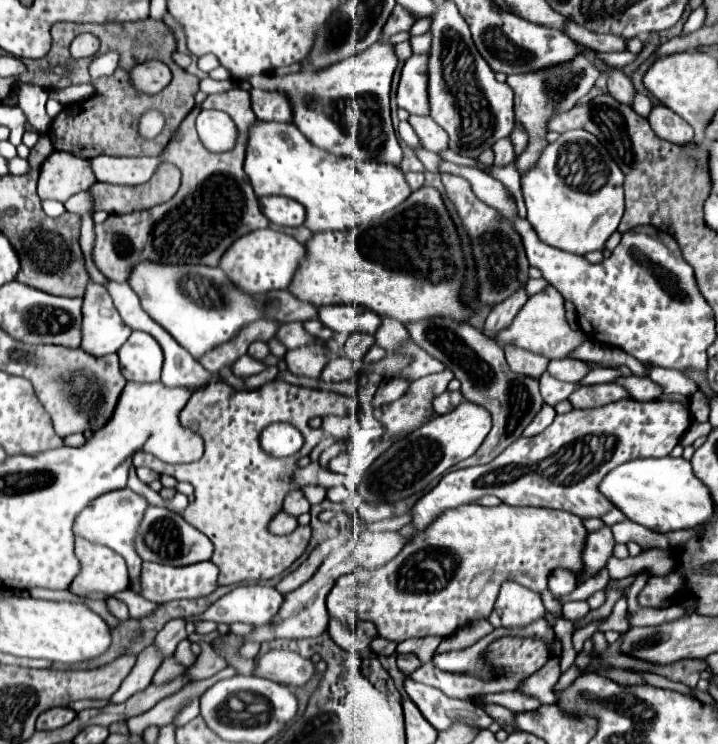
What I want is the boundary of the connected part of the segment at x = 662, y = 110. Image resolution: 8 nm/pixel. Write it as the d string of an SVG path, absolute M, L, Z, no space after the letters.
M658 104L650 110L648 122L650 122L652 130L668 142L672 140L674 144L688 144L694 138L692 126L686 124L684 118L676 116L676 112L672 112L670 108L666 108L662 104Z

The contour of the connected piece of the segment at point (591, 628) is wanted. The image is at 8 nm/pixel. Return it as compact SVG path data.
M598 620L591 622L587 626L574 632L572 636L572 643L577 653L582 651L585 640L597 631L598 626L604 621L605 620Z

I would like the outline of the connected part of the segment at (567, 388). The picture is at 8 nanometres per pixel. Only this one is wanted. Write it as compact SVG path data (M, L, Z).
M544 372L540 378L540 394L542 394L544 402L550 406L566 400L574 392L574 388L576 388L576 384L560 382L560 380L552 378L548 372Z

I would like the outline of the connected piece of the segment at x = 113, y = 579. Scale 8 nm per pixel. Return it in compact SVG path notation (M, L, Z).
M76 536L76 554L82 562L82 572L70 584L72 594L86 596L90 592L102 592L114 596L128 588L130 578L126 560L114 550Z

